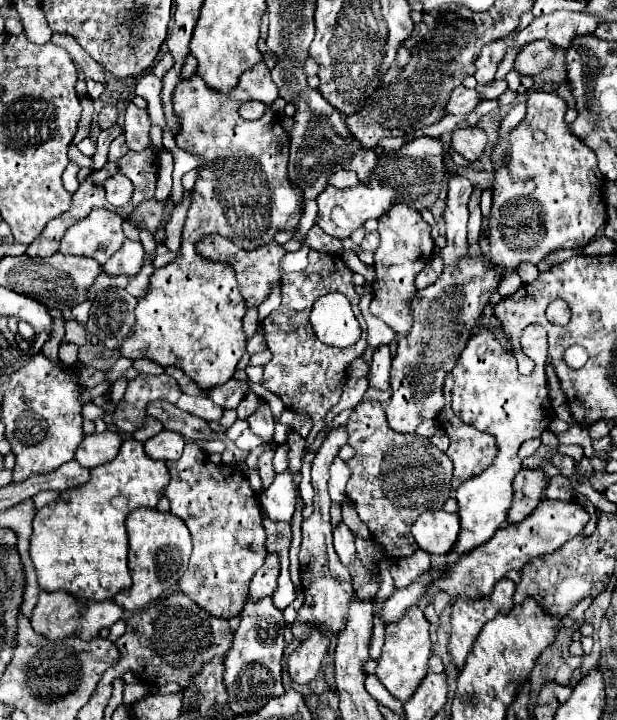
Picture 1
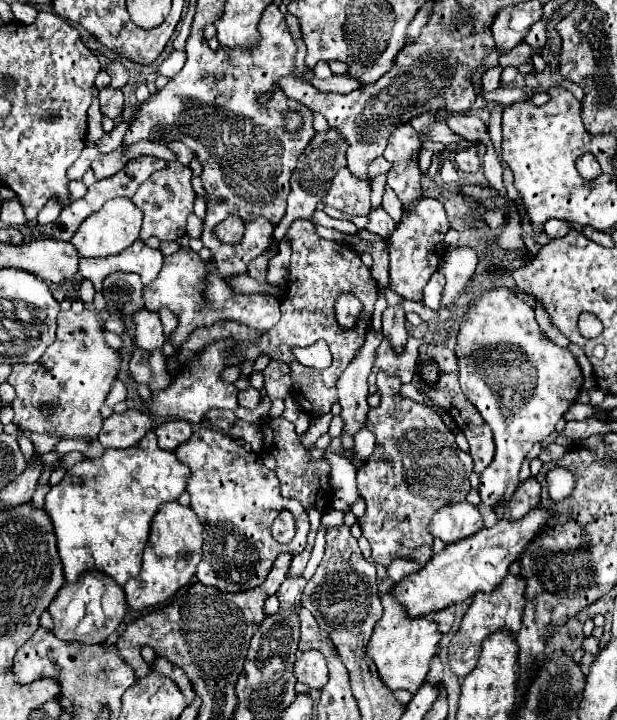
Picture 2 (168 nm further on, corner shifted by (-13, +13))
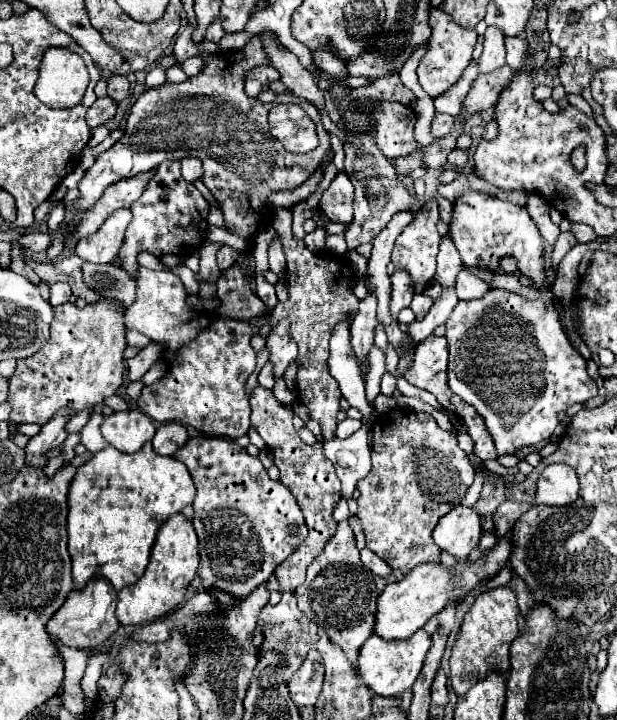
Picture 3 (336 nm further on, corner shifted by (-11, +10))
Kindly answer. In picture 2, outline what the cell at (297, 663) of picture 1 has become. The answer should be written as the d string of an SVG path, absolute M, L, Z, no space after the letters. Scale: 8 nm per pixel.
M318 651L302 653L300 659L296 659L294 675L298 683L308 685L310 689L322 689L328 683L328 667L324 655Z

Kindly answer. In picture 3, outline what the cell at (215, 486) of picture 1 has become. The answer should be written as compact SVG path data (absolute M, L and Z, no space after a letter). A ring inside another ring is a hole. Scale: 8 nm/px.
M190 438L184 448L180 448L174 454L176 460L184 462L192 474L192 480L196 484L196 498L192 502L194 506L194 528L200 540L200 566L198 576L204 582L206 590L220 590L234 598L248 596L258 584L266 582L270 574L278 568L280 562L284 562L294 548L298 548L300 542L306 540L308 528L304 524L302 510L292 496L288 488L284 488L282 482L270 480L266 468L256 456L250 456L246 448L238 446L232 440L222 438ZM298 524L298 536L288 534L288 526Z

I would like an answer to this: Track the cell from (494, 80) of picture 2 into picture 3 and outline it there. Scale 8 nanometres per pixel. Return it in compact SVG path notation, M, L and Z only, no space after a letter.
M488 26L484 32L484 50L478 60L478 70L482 74L486 74L486 72L492 72L492 70L504 66L504 54L506 54L504 34L498 28Z

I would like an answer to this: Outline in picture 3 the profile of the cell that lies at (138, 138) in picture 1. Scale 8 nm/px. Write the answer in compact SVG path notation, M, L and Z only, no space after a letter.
M186 156L184 160L180 160L180 170L182 170L184 180L188 180L188 182L202 178L202 162L196 160L194 156Z

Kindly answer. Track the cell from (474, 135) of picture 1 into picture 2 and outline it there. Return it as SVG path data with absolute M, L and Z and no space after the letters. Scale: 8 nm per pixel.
M456 113L456 115L450 115L446 125L452 129L452 133L460 135L462 139L466 141L472 141L472 143L488 143L490 135L488 135L488 127L482 123L480 117L476 115L464 115L464 113Z

